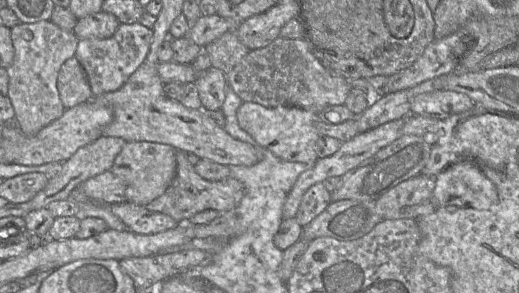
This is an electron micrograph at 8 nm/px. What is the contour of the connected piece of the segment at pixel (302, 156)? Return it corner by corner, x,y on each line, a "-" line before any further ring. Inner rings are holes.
243,102
237,111
240,127
258,145
276,157
289,162
301,162
313,166
318,159
316,144
320,134
316,128
318,115
299,107
267,108
254,102

